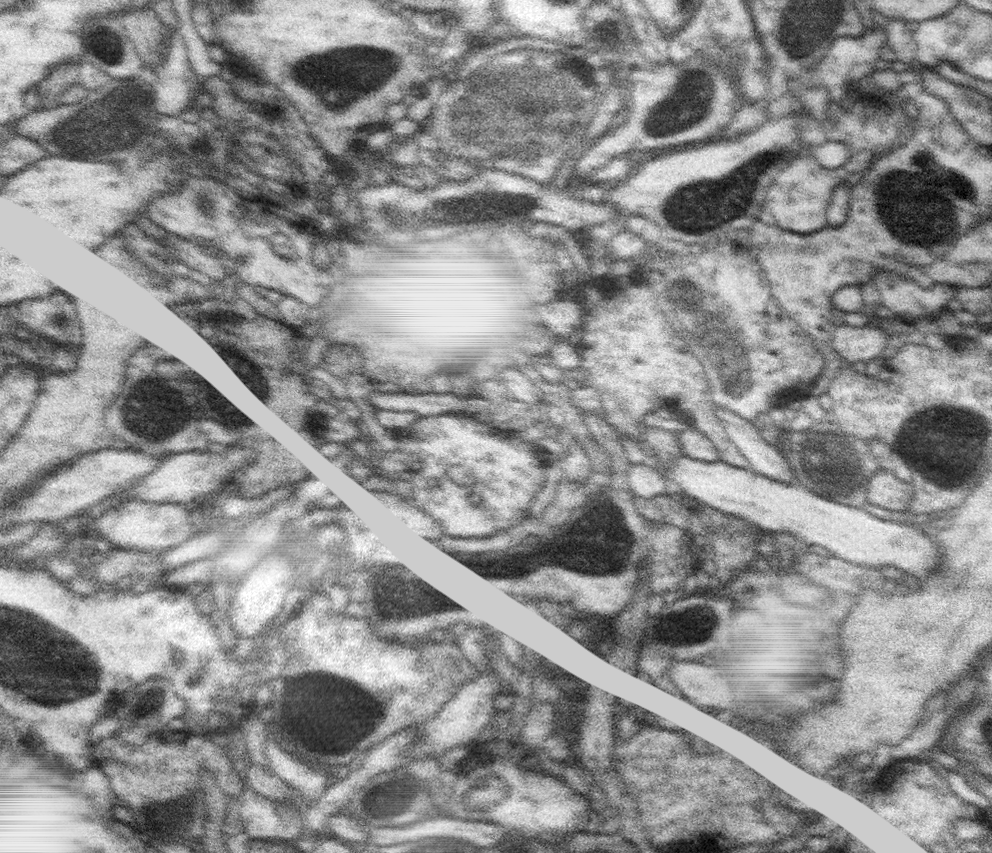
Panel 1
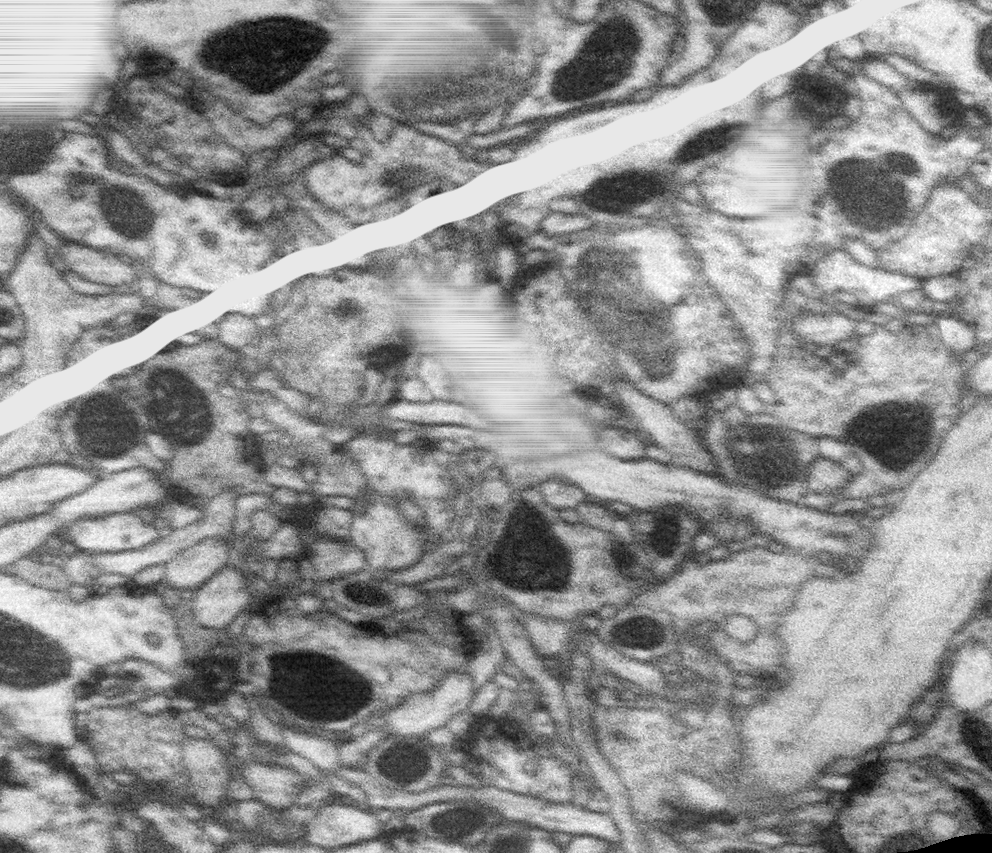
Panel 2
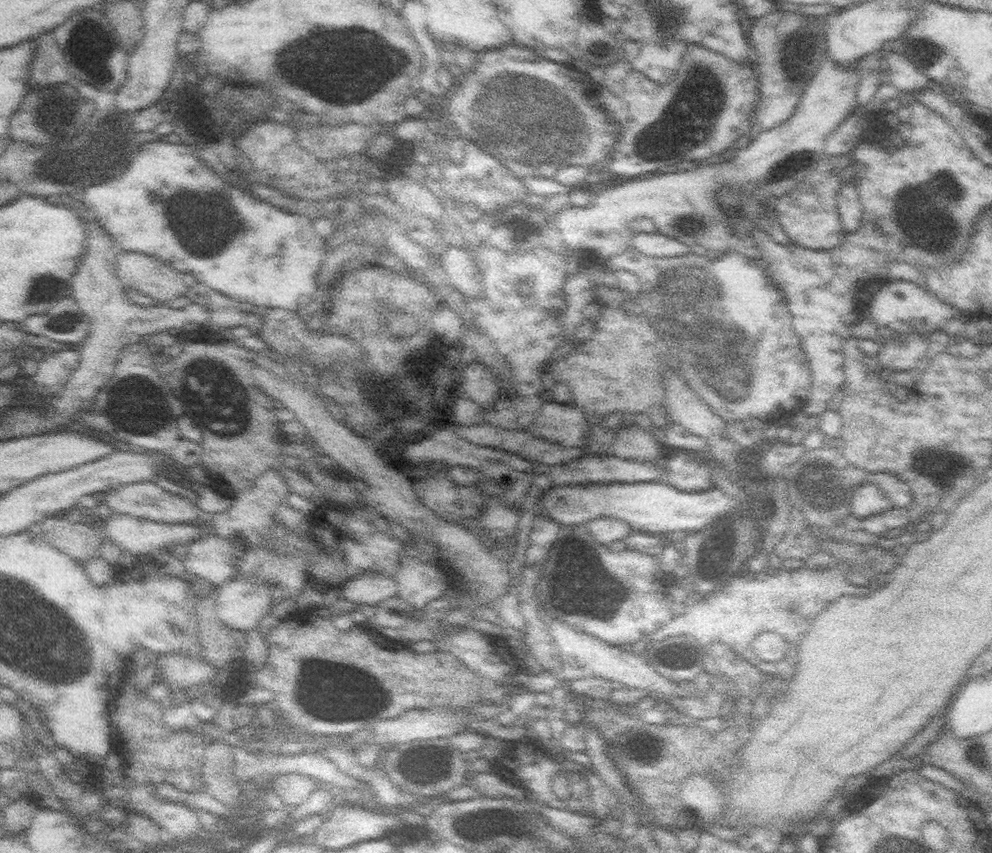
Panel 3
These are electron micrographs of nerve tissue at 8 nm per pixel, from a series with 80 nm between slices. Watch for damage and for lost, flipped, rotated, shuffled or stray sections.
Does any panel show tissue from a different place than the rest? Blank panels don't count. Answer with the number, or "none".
none

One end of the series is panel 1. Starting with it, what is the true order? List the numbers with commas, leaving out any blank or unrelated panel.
1, 2, 3

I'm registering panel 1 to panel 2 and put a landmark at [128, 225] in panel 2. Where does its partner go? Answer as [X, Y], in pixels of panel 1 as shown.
[210, 219]

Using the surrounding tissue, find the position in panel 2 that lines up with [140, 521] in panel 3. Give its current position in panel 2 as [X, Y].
[113, 551]

